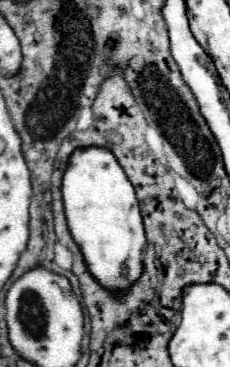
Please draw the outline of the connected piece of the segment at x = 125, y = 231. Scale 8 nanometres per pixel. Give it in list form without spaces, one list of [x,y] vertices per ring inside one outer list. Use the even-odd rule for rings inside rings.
[[[79,148],[69,160],[61,192],[69,232],[91,276],[109,292],[129,290],[143,274],[143,248],[147,238],[135,188],[115,156],[107,148]]]

